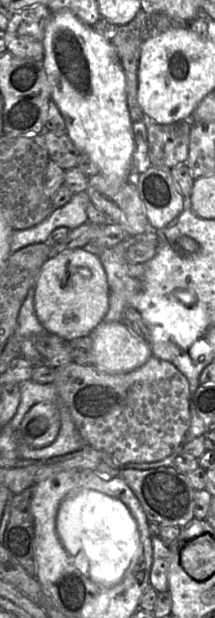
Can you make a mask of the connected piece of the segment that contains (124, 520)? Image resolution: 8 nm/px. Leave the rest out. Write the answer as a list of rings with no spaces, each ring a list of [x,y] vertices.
[[[82,490],[61,504],[57,514],[57,533],[81,573],[104,585],[117,584],[141,556],[139,531],[127,506],[96,490]]]

